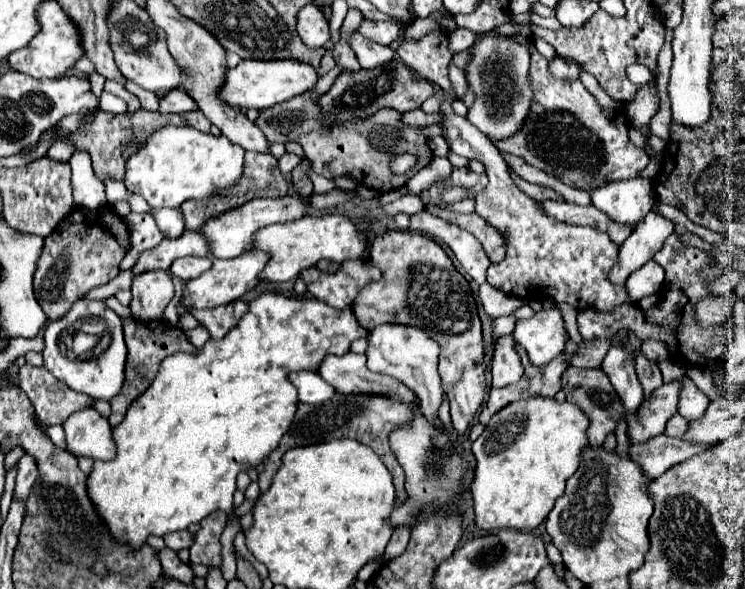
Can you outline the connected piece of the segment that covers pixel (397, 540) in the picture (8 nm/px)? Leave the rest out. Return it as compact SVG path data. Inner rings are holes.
M399 525L395 529L395 533L393 533L393 537L391 537L391 541L389 541L387 549L385 549L385 555L381 559L381 565L393 561L395 557L399 557L405 551L407 541L409 541L409 531L411 531L411 527L407 527L407 525Z

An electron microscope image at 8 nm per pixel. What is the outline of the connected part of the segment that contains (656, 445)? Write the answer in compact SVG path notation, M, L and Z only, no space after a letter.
M657 435L647 443L631 445L631 459L643 469L643 475L649 479L661 477L669 467L685 461L707 447L695 447L693 443L683 443L683 439Z

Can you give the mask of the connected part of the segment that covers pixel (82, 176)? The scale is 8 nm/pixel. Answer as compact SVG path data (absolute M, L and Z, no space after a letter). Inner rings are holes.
M77 151L69 159L69 165L73 169L73 199L75 205L87 207L87 209L99 209L107 203L105 199L105 187L101 179L95 175L91 157L87 151Z

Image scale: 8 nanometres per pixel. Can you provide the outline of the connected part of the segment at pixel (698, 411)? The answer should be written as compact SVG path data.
M683 377L683 383L681 383L681 393L679 393L679 413L691 421L691 419L699 419L699 415L703 415L703 409L707 409L707 395L703 391L697 389L697 385L689 379L689 377Z

